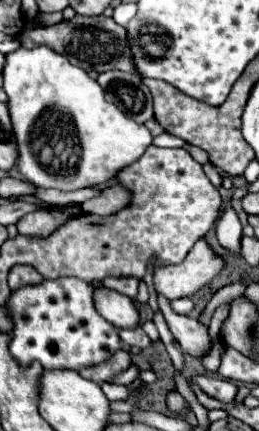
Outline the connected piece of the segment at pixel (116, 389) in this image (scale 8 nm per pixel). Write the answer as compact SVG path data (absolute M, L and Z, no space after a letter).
M104 382L101 384L101 388L110 402L126 400L130 394L127 387L123 385Z

